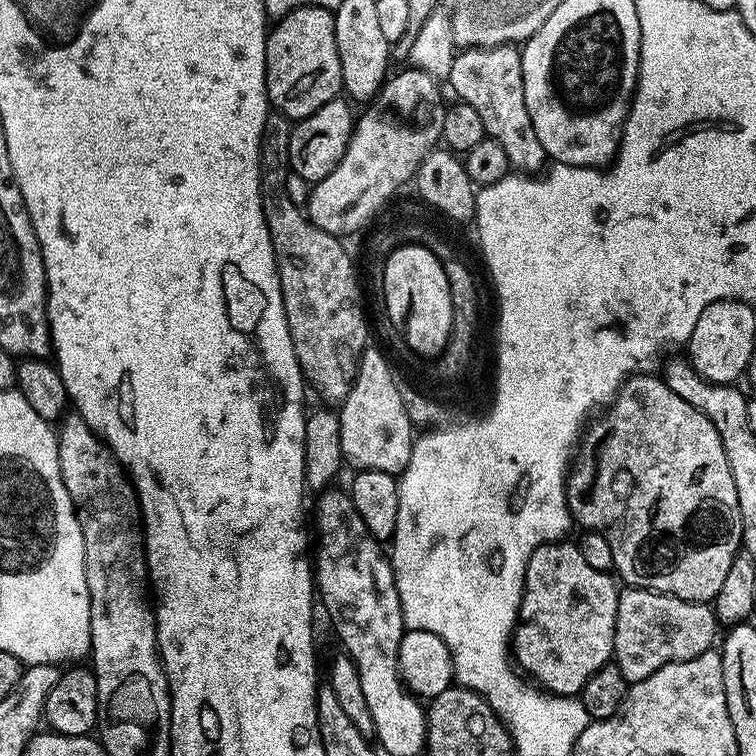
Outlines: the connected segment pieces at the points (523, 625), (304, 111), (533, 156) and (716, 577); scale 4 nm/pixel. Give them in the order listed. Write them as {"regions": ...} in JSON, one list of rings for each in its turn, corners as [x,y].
{"regions":[[[[568,542],[543,544],[530,554],[520,594],[520,614],[512,629],[510,656],[515,667],[544,691],[556,696],[579,697],[590,674],[613,659],[614,622],[618,618],[621,589],[616,588],[617,581],[609,573],[589,566],[575,543],[564,543]]],[[[310,2],[294,9],[289,16],[279,17],[271,25],[266,42],[266,86],[269,105],[292,122],[306,119],[310,114],[314,114],[314,110],[318,110],[318,106],[326,106],[326,102],[341,95],[344,79],[338,58],[336,18],[333,9],[319,8]]],[[[515,44],[457,51],[446,84],[452,87],[456,95],[453,97],[459,103],[469,104],[478,110],[487,139],[496,140],[498,146],[506,150],[509,165],[517,173],[536,174],[549,163],[550,157],[542,142],[538,142],[538,134],[534,134],[534,126],[526,110],[520,53],[521,49]]],[[[637,374],[629,376],[625,380],[624,385],[620,387],[619,392],[616,393],[615,400],[607,405],[605,414],[601,420],[593,419],[587,425],[586,431],[583,433],[582,439],[578,445],[578,451],[575,453],[574,459],[570,465],[568,473],[568,509],[572,511],[573,521],[584,530],[591,530],[594,532],[601,532],[606,538],[606,542],[610,542],[610,551],[614,553],[614,562],[612,567],[615,575],[619,577],[625,585],[634,588],[649,588],[651,592],[669,592],[671,596],[677,596],[683,600],[699,600],[701,602],[715,601],[718,590],[722,590],[722,581],[726,579],[726,573],[730,570],[730,562],[734,562],[734,558],[742,550],[744,543],[744,531],[742,530],[742,510],[738,510],[738,490],[734,490],[734,478],[730,475],[730,462],[726,462],[726,450],[722,450],[722,438],[718,438],[718,430],[714,426],[714,422],[710,422],[710,418],[706,418],[706,414],[702,414],[702,410],[698,410],[690,402],[686,402],[686,398],[682,398],[678,394],[674,394],[674,390],[670,390],[670,386],[666,386],[666,382],[659,375],[656,374]]]]}

